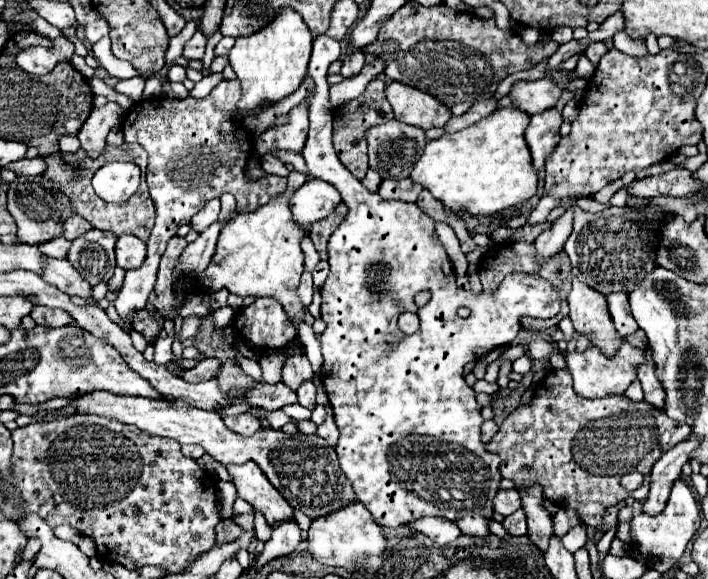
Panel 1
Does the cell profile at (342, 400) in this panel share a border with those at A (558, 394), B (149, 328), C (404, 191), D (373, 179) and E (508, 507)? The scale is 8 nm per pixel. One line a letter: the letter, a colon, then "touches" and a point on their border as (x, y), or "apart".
A: touches (498, 457)
B: apart
C: touches (394, 199)
D: touches (366, 188)
E: touches (494, 498)

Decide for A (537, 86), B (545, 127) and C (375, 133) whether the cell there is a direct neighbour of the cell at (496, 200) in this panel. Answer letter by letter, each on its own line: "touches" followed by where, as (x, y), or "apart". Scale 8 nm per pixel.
A: touches (524, 111)
B: touches (529, 149)
C: touches (417, 159)

